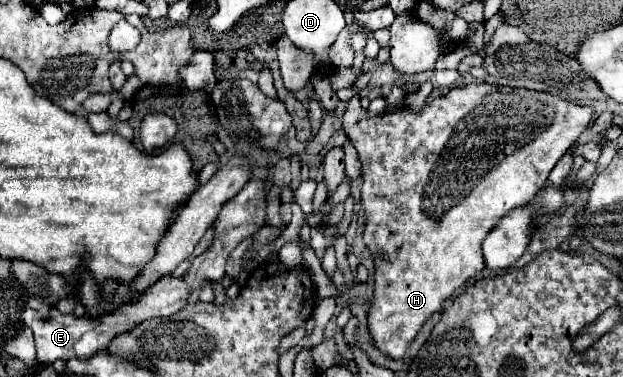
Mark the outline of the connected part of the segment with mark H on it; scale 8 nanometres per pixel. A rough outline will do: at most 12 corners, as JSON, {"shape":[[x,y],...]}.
{"shape":[[454,87],[346,103],[374,255],[368,333],[402,359],[486,265],[592,107]]}

